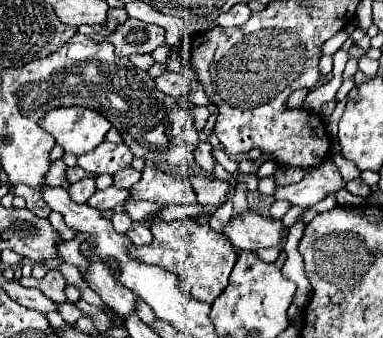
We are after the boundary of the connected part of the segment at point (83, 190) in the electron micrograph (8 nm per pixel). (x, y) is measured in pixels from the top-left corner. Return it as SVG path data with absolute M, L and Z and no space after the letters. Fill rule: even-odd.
M81 179L73 185L69 185L67 191L75 203L87 203L87 199L95 193L95 181L93 179Z

